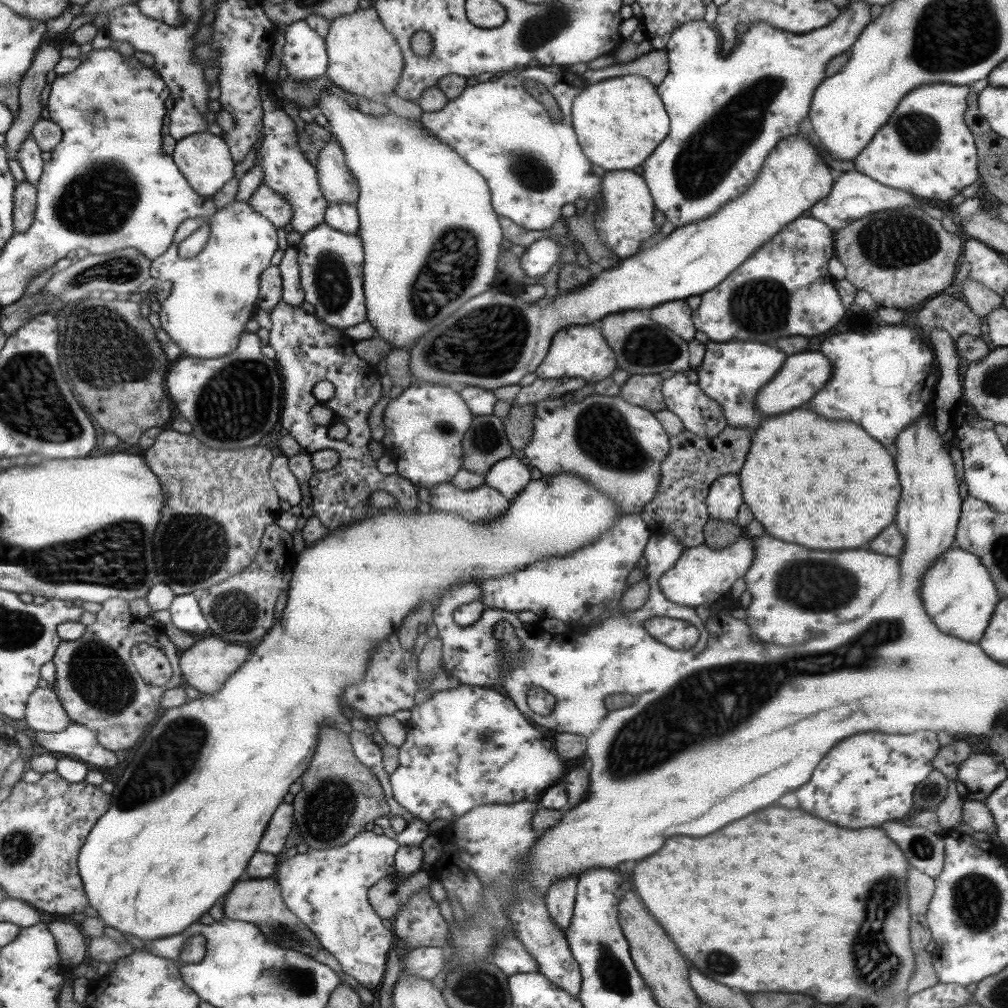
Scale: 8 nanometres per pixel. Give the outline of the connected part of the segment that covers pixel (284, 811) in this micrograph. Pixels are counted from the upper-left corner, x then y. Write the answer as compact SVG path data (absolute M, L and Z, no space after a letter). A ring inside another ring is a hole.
M282 803L274 812L274 818L270 820L269 827L264 833L264 839L260 843L260 851L262 853L278 855L282 852L286 838L290 834L292 822L294 822L294 808L292 803Z

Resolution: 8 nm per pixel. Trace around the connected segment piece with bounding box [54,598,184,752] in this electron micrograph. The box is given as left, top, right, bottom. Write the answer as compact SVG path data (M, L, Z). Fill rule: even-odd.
M114 598L103 603L98 620L88 625L86 634L77 641L63 641L55 655L57 683L55 691L72 720L94 728L99 740L109 750L128 750L156 722L162 696L166 691L182 686L182 671L178 649L156 627L137 621L130 613L130 600ZM146 643L160 649L172 667L172 676L162 686L150 686L138 674L131 659L132 647Z

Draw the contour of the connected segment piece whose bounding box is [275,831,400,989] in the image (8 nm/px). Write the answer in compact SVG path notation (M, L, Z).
M363 831L340 848L286 858L279 862L275 875L290 910L314 932L344 973L369 989L376 988L384 978L394 934L382 926L382 918L368 900L368 890L382 878L393 878L399 848L392 837Z

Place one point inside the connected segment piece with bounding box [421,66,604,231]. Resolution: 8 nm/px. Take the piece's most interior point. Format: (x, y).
(533, 164)

